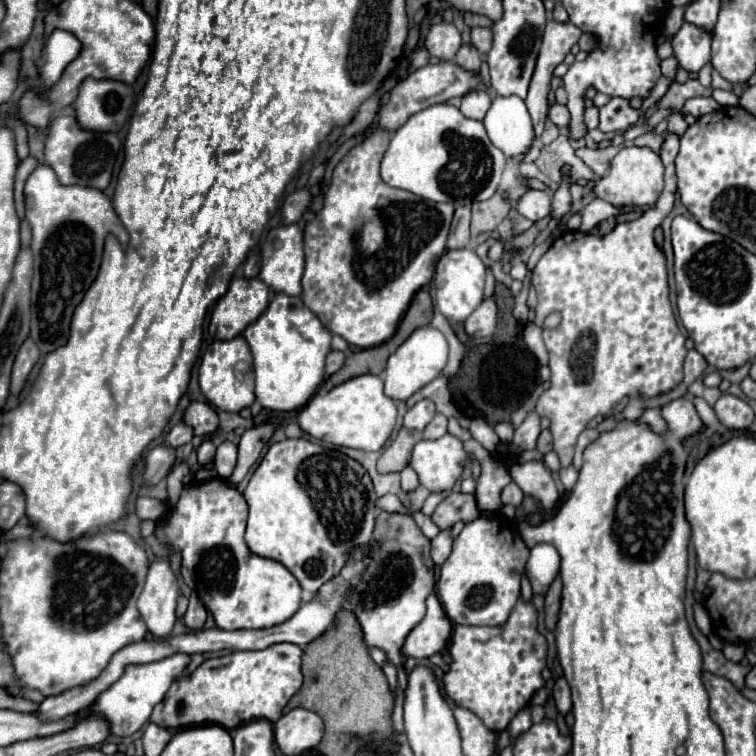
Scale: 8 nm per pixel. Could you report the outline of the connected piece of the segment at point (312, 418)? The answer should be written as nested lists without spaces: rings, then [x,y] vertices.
[[[359,375],[327,393],[317,393],[297,415],[299,427],[311,437],[361,451],[379,451],[391,435],[395,419],[397,407],[393,399],[383,393],[383,379],[379,375]]]

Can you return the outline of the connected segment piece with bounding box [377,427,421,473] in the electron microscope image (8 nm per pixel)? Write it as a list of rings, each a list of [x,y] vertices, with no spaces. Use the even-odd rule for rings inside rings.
[[[399,429],[395,439],[383,449],[379,461],[377,461],[377,471],[379,473],[391,473],[391,471],[401,471],[407,467],[411,451],[415,443],[421,439],[419,431],[411,429]]]

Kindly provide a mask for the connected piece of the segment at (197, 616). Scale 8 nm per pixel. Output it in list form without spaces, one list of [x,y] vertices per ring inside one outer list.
[[[191,595],[187,613],[181,617],[181,623],[183,623],[185,627],[189,627],[191,631],[199,631],[199,629],[205,625],[205,619],[207,619],[205,607],[201,605],[201,601],[199,601],[197,595]]]

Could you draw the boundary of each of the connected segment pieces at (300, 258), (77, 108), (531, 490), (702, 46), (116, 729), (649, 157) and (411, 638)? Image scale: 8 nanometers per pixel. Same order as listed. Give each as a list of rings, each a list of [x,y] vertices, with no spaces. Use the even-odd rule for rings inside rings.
[[[297,223],[293,225],[279,225],[269,231],[265,245],[261,249],[261,273],[259,279],[267,283],[267,287],[275,293],[287,293],[291,297],[299,297],[303,287],[301,287],[301,277],[305,268],[305,255],[303,244],[303,233]]]
[[[85,79],[77,99],[71,103],[79,127],[85,131],[117,133],[131,111],[133,89],[119,81]]]
[[[541,461],[511,465],[509,473],[513,481],[521,487],[521,491],[525,495],[531,495],[543,509],[551,509],[557,503],[559,491],[555,487],[551,473]]]
[[[683,23],[679,31],[671,37],[673,55],[679,65],[691,73],[697,73],[711,59],[711,39],[713,33],[703,31],[691,23]]]
[[[175,653],[167,659],[161,659],[161,661],[155,661],[155,663],[147,663],[147,665],[129,665],[123,673],[123,677],[119,681],[115,681],[107,691],[103,691],[95,705],[93,705],[93,713],[99,713],[103,715],[109,723],[111,723],[111,733],[119,735],[119,737],[127,737],[127,735],[133,735],[135,731],[139,731],[153,707],[163,701],[169,685],[183,673],[183,669],[191,663],[191,655],[187,653]]]
[[[625,147],[625,149],[621,149],[611,159],[607,175],[603,175],[593,185],[595,197],[605,199],[611,205],[635,205],[635,207],[655,205],[661,189],[663,189],[663,163],[661,163],[659,155],[653,153],[649,147]]]
[[[429,595],[427,613],[423,621],[407,635],[401,647],[401,653],[407,657],[427,659],[445,647],[445,643],[449,641],[451,629],[453,629],[453,623],[445,615],[437,595]]]

